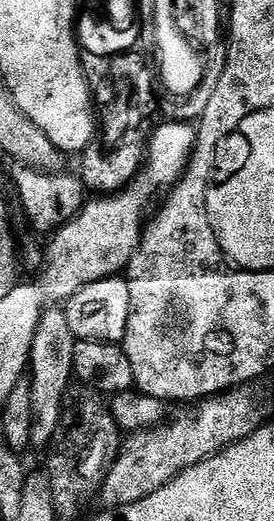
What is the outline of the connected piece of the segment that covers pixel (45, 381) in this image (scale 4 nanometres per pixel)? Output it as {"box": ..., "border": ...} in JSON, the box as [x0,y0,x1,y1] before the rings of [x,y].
{"box":[27,309,75,448],"border":[[[49,309],[42,314],[39,329],[35,333],[35,341],[31,345],[27,378],[31,385],[31,409],[33,410],[33,441],[34,448],[48,448],[53,442],[53,434],[63,414],[65,396],[74,378],[73,362],[75,361],[75,345],[71,329],[67,325],[64,310]]]}

